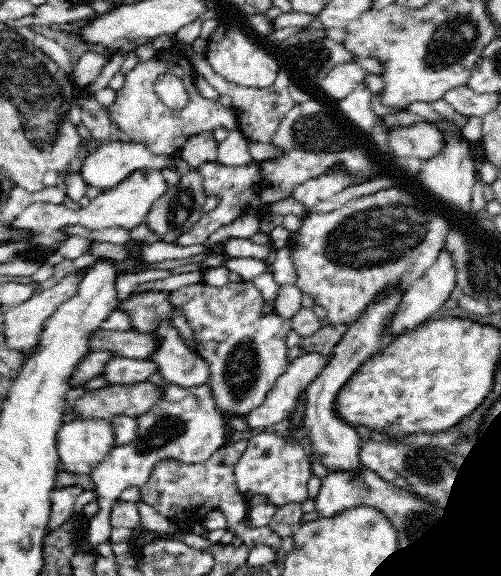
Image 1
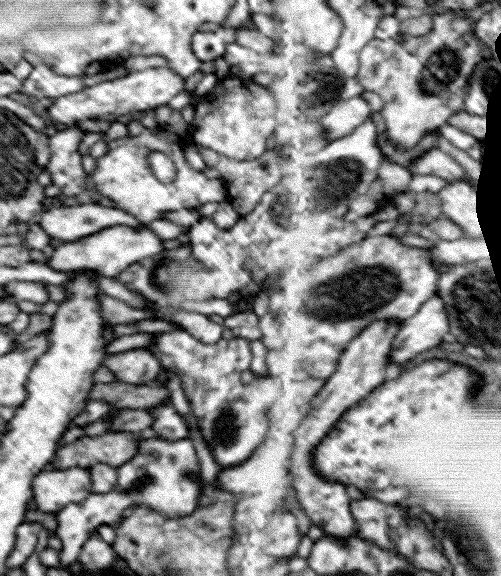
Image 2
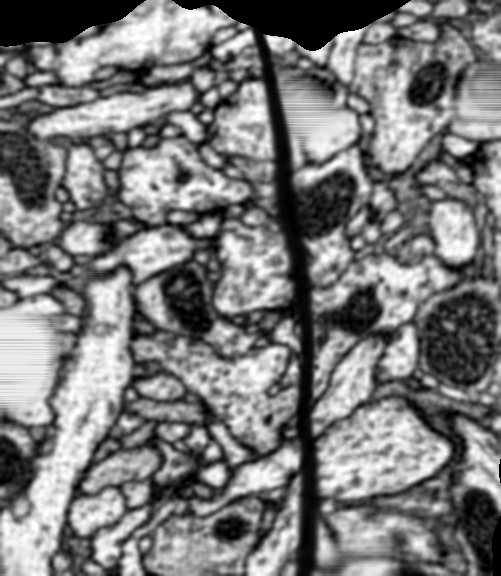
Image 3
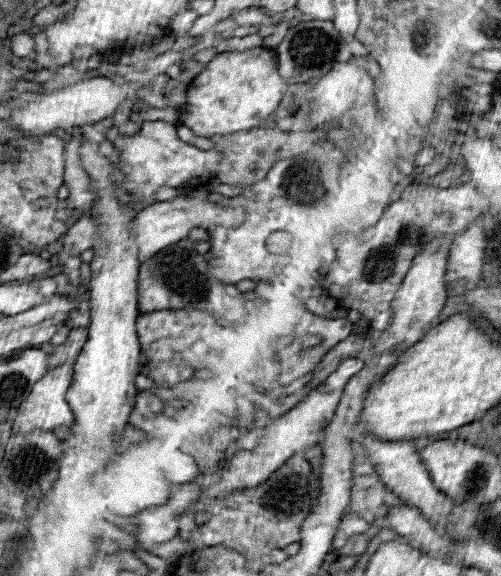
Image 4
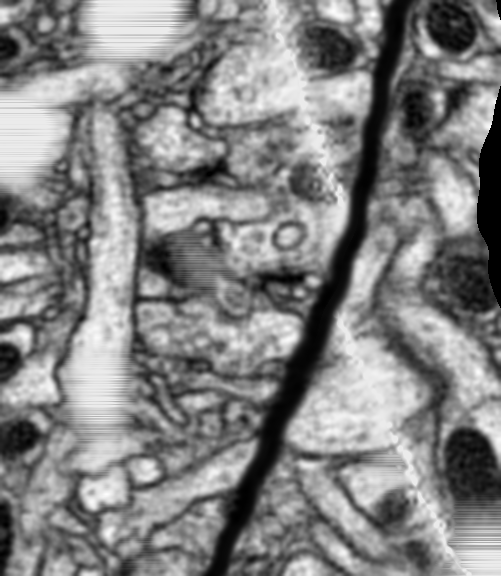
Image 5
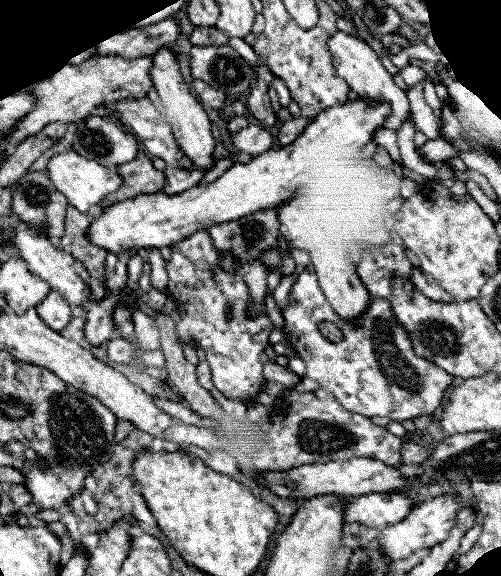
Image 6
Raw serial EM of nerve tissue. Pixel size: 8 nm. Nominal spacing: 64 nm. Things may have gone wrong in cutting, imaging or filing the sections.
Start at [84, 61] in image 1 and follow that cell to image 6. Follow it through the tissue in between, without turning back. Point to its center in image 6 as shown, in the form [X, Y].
[292, 130]

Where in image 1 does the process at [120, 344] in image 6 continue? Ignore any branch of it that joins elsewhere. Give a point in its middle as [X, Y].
[180, 367]

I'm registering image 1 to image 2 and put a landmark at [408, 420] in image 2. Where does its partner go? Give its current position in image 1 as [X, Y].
[419, 377]

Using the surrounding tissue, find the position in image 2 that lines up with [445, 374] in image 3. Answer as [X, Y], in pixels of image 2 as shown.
[482, 337]

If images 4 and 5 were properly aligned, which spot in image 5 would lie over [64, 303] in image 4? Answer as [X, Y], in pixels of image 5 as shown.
[58, 277]

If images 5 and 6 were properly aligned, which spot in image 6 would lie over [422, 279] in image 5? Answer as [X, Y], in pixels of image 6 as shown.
[347, 527]

